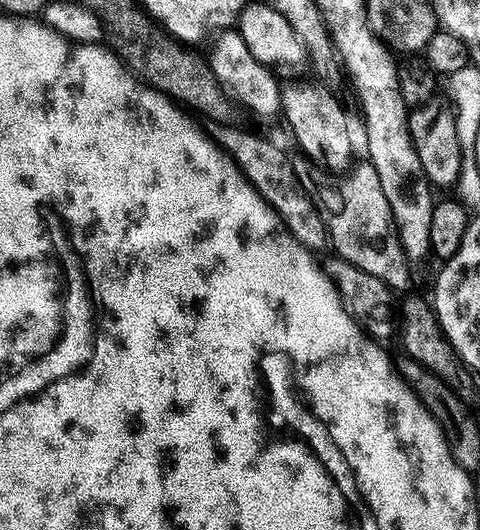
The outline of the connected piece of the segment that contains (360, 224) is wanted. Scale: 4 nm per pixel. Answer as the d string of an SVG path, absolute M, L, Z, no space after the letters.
M300 158L292 169L306 194L324 214L326 230L332 239L331 251L346 263L380 278L393 293L407 293L411 289L408 287L412 284L413 265L400 245L390 202L386 202L382 182L378 182L378 170L367 162L355 164L337 174L313 160Z

